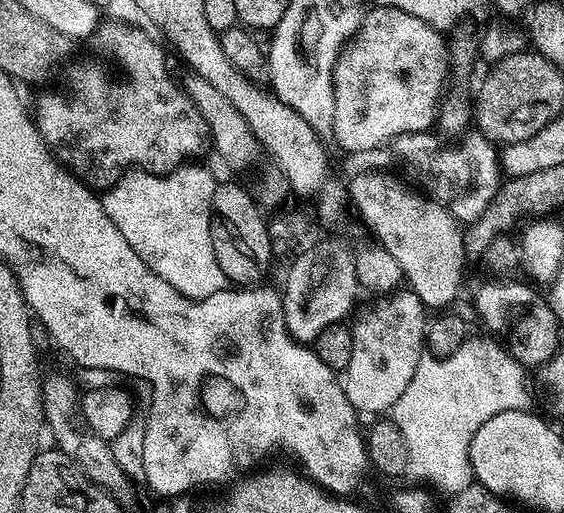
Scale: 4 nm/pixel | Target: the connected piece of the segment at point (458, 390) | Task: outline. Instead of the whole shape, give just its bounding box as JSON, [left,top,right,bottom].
[389,337,521,497]

